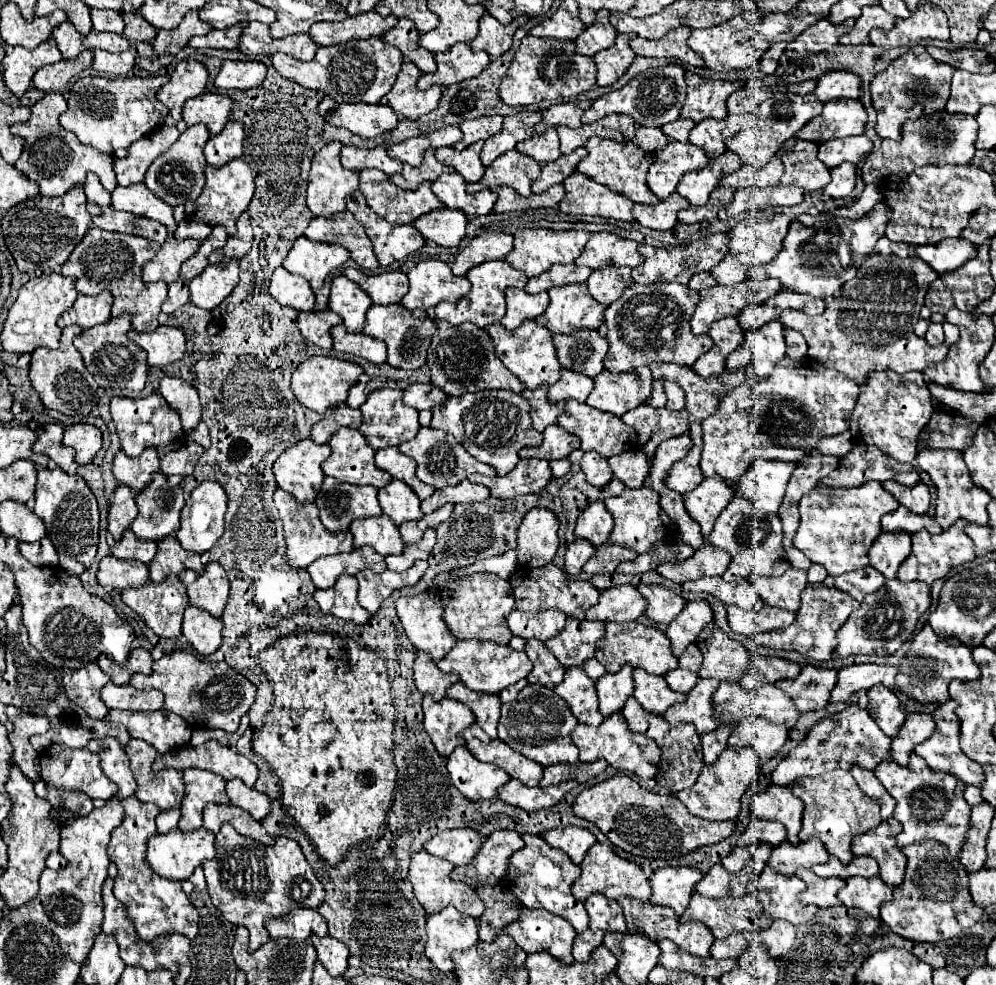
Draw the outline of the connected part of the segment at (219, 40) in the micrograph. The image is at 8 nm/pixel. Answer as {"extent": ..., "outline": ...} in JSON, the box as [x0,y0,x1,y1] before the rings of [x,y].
{"extent":[189,23,247,49],"outline":[[[237,23],[229,29],[213,29],[211,33],[203,35],[203,37],[193,37],[189,41],[191,47],[209,47],[209,49],[237,49],[239,45],[239,37],[241,31],[247,27],[247,23]]]}

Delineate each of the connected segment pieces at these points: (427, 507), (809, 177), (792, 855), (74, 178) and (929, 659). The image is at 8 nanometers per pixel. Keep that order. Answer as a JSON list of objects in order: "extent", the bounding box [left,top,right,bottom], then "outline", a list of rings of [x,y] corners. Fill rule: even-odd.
[{"extent":[421,481,489,513],"outline":[[[461,481],[455,487],[437,489],[429,499],[421,501],[421,511],[431,513],[445,503],[467,503],[467,501],[485,501],[489,499],[489,491],[483,485],[473,485],[471,481]]]},{"extent":[777,141,829,191],"outline":[[[785,141],[777,151],[777,157],[785,165],[785,173],[781,177],[781,185],[799,185],[805,191],[823,189],[829,181],[829,169],[817,159],[817,145],[811,141]]]},{"extent":[767,839,829,877],"outline":[[[817,839],[799,843],[799,845],[783,841],[781,845],[773,847],[773,853],[771,853],[767,865],[777,869],[779,873],[791,877],[791,875],[795,875],[795,871],[799,867],[813,867],[817,863],[827,863],[827,859],[829,859],[829,853],[823,847],[823,843]]]},{"extent":[11,93,117,197],"outline":[[[49,93],[31,107],[29,121],[15,123],[11,127],[13,135],[21,135],[25,139],[23,153],[17,159],[15,167],[39,185],[43,197],[63,195],[63,193],[71,191],[71,187],[75,187],[75,185],[85,185],[87,173],[95,173],[99,177],[99,181],[103,183],[103,187],[107,191],[113,191],[117,187],[117,179],[115,179],[115,171],[113,171],[113,155],[95,151],[93,147],[79,143],[79,139],[75,139],[75,133],[65,131],[57,121],[63,111],[67,111],[67,103],[65,103],[63,95]]]},{"extent":[895,625,979,703],"outline":[[[925,625],[913,639],[913,651],[915,655],[907,655],[905,663],[897,667],[897,677],[895,677],[895,689],[901,691],[905,697],[915,699],[917,703],[945,703],[949,701],[949,691],[947,685],[953,679],[959,681],[971,681],[979,677],[979,665],[971,657],[971,649],[959,643],[957,639],[943,639],[933,633],[929,625]]]}]

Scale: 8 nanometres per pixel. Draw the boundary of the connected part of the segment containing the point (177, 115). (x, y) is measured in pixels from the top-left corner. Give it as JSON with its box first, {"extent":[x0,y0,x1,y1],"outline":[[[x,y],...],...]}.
{"extent":[157,61,207,125],"outline":[[[181,61],[171,73],[169,81],[157,91],[157,99],[169,109],[165,125],[177,125],[181,121],[181,109],[187,99],[205,91],[207,69],[199,61]]]}

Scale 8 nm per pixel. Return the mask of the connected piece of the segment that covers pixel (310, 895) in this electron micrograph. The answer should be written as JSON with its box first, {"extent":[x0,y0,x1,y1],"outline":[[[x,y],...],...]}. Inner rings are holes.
{"extent":[203,823,325,951],"outline":[[[225,823],[215,837],[215,847],[217,855],[203,863],[207,891],[211,903],[229,923],[249,929],[249,951],[257,951],[269,941],[269,933],[265,929],[267,917],[285,915],[295,907],[317,909],[325,899],[323,885],[293,839],[277,837],[275,843],[267,847],[239,835],[229,823]]]}

